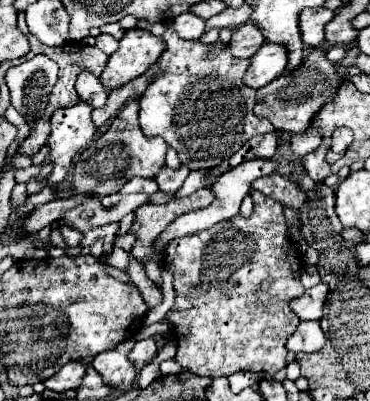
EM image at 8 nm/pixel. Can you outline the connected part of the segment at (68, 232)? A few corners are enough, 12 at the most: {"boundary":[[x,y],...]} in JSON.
{"boundary":[[60,227],[68,247],[76,247],[82,233],[72,227]]}

